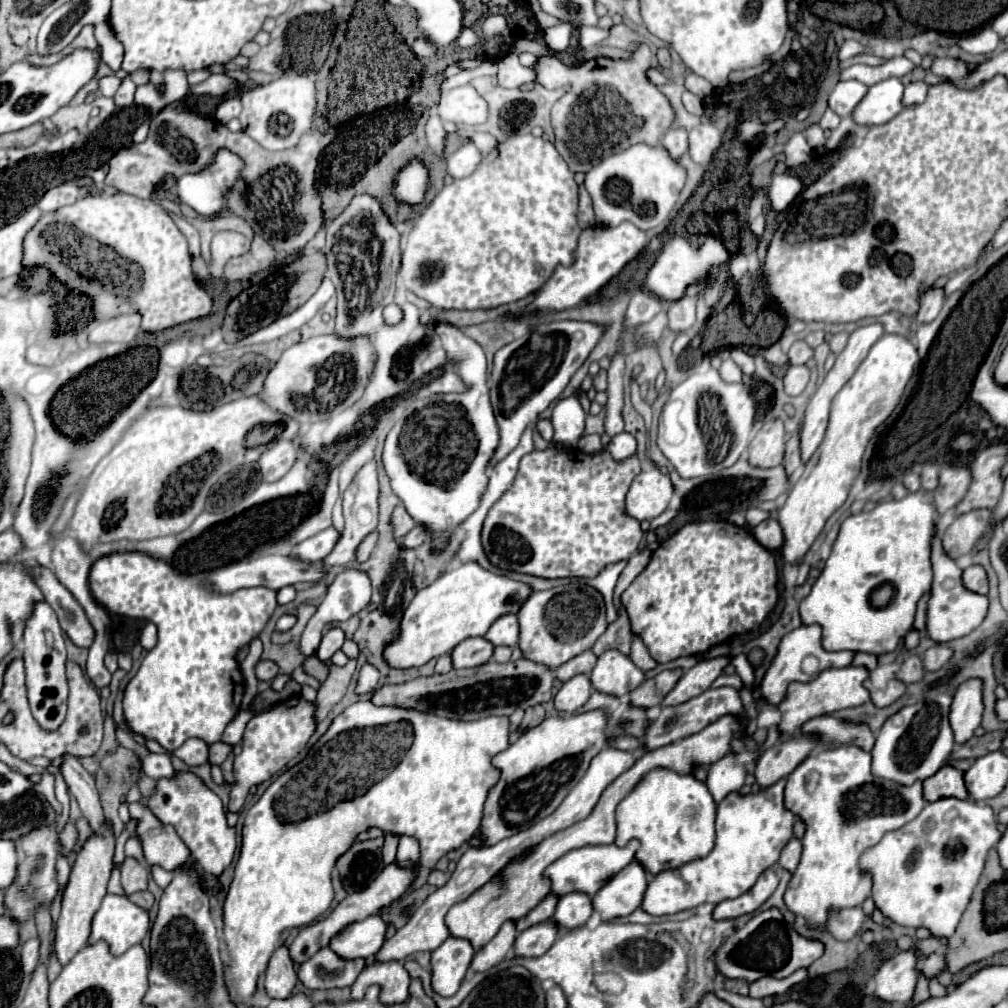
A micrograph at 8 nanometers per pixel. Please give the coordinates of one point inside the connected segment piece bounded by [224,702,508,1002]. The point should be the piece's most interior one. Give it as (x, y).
(421, 775)

